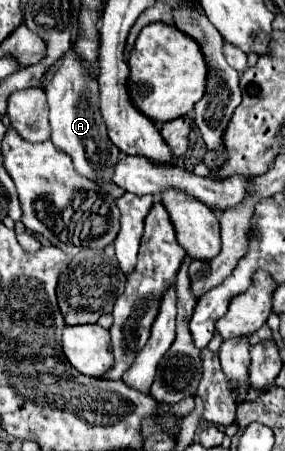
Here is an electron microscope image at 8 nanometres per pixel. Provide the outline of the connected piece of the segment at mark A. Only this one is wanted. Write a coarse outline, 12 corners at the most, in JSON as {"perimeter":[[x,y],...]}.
{"perimeter":[[67,50],[45,86],[51,140],[87,178],[111,180],[119,150],[99,87]]}

